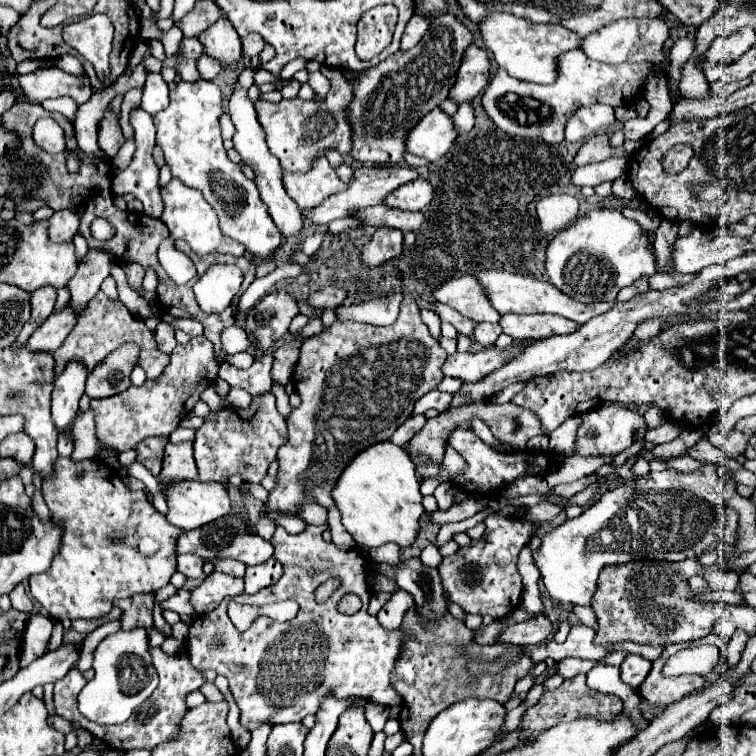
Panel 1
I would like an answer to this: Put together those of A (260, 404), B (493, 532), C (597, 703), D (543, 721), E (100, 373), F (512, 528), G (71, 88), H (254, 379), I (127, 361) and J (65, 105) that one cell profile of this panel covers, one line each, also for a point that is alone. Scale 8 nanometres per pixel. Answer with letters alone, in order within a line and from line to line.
A
B F
C D
E I
G
H
J

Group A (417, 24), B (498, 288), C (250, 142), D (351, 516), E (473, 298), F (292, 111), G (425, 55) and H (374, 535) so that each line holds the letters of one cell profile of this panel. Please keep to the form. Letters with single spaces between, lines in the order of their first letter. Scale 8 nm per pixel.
A
B
C
D H
E
F
G

